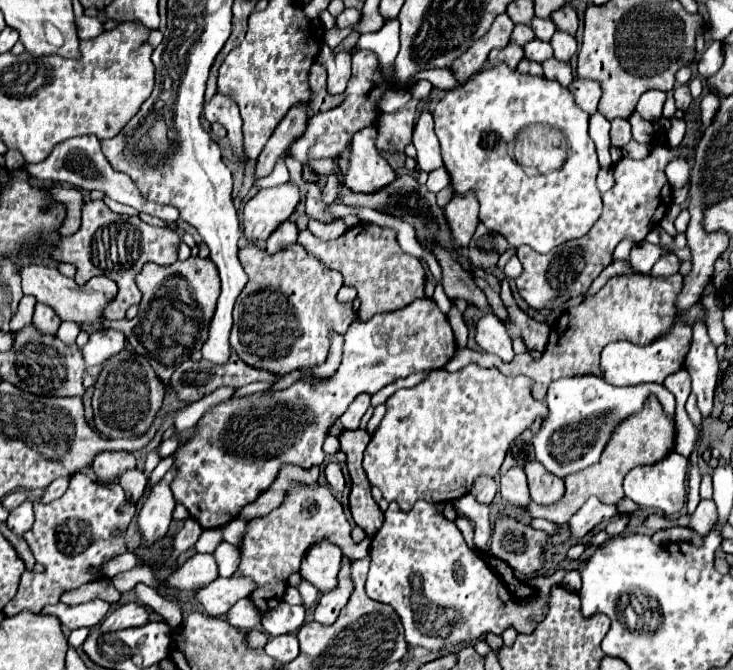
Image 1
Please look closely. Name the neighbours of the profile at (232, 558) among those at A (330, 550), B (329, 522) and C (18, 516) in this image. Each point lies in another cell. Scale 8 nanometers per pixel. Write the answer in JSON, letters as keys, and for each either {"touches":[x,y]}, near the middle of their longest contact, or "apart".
{"A":"apart","B":{"touches":[240,560]},"C":"apart"}

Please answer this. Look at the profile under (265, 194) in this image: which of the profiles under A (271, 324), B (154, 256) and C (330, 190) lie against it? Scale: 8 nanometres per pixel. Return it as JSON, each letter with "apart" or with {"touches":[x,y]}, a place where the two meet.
{"A":{"touches":[253,243]},"B":"apart","C":"apart"}

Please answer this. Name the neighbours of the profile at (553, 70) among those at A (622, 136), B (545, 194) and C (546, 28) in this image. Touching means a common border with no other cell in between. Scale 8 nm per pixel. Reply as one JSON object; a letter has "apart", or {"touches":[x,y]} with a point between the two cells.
{"A":"apart","B":{"touches":[556,81]},"C":"apart"}

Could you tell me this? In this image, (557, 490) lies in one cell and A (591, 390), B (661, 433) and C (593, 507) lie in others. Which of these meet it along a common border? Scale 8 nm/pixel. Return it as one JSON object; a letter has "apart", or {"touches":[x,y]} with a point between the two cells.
{"A":{"touches":[547,470]},"B":{"touches":[556,501]},"C":"apart"}

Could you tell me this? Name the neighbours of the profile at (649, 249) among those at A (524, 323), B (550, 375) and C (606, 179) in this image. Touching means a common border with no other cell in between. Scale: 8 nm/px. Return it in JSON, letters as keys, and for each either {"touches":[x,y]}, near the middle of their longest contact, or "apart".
{"A":"apart","B":{"touches":[639,273]},"C":"apart"}

